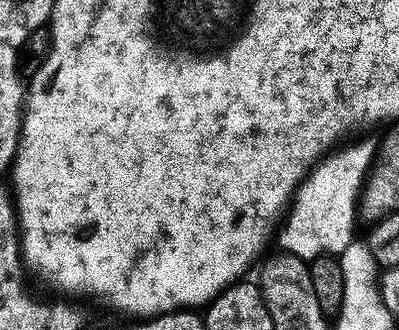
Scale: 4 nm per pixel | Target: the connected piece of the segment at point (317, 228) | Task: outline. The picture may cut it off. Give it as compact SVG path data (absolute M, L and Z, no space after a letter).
M358 141L347 149L341 149L321 158L306 174L285 214L282 234L281 229L277 234L282 253L302 263L309 263L323 255L342 255L355 244L354 220L358 217L358 196L361 193L363 196L368 174L375 164L376 145L370 141Z

